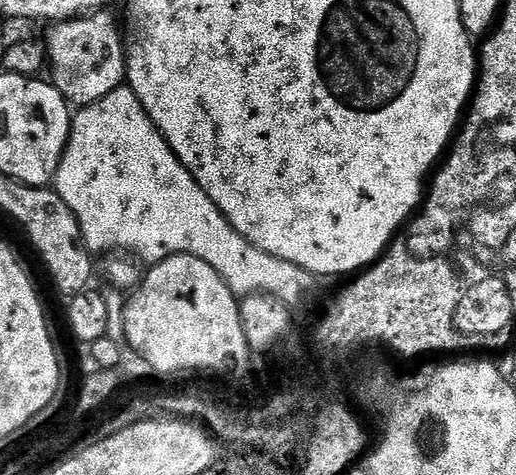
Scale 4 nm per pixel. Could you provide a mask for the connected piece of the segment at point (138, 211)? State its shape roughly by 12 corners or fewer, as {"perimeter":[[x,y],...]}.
{"perimeter":[[123,86],[73,113],[53,187],[91,253],[208,262],[285,304],[244,239]]}

